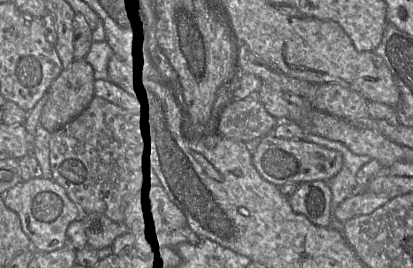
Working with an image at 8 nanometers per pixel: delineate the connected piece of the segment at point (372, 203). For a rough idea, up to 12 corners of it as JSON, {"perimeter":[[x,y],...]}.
{"perimeter":[[362,192],[344,200],[333,212],[341,223],[368,215],[391,198]]}

